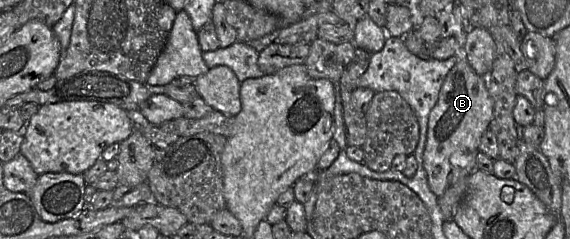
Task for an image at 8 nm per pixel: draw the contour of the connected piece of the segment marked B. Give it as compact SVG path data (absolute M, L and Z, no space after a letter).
M460 55L442 84L439 98L428 120L423 165L429 188L437 197L476 169L480 140L489 129L493 109L494 101L483 76L478 75L466 58Z

